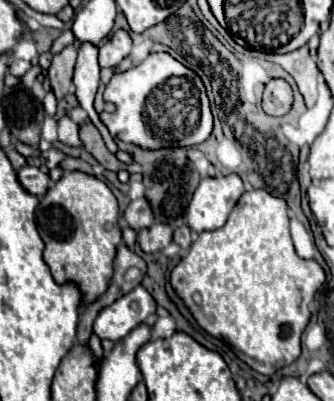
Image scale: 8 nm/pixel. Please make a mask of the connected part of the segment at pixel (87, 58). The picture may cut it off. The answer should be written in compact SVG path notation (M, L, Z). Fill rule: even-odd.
M81 44L79 58L76 60L75 72L73 72L73 84L75 84L75 96L79 106L89 114L91 122L99 128L108 150L116 154L118 147L107 128L101 124L99 114L93 108L95 92L99 86L99 62L97 62L97 46L95 44Z

